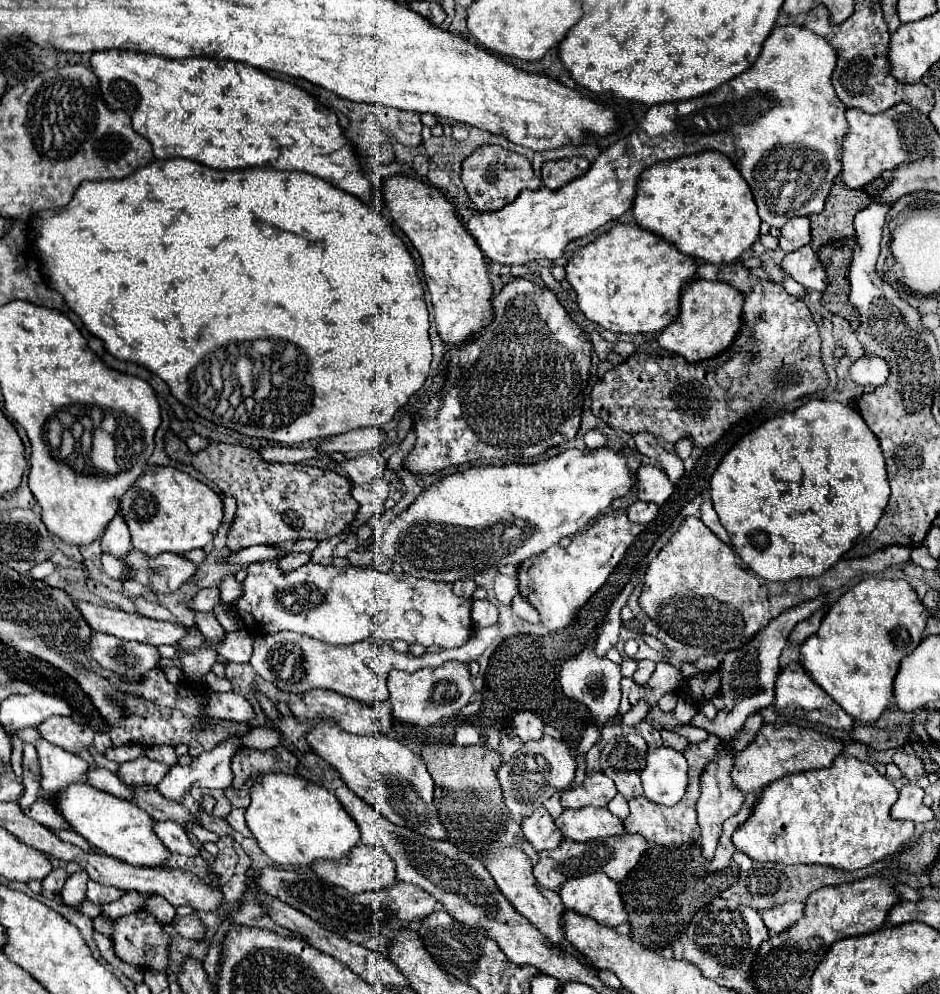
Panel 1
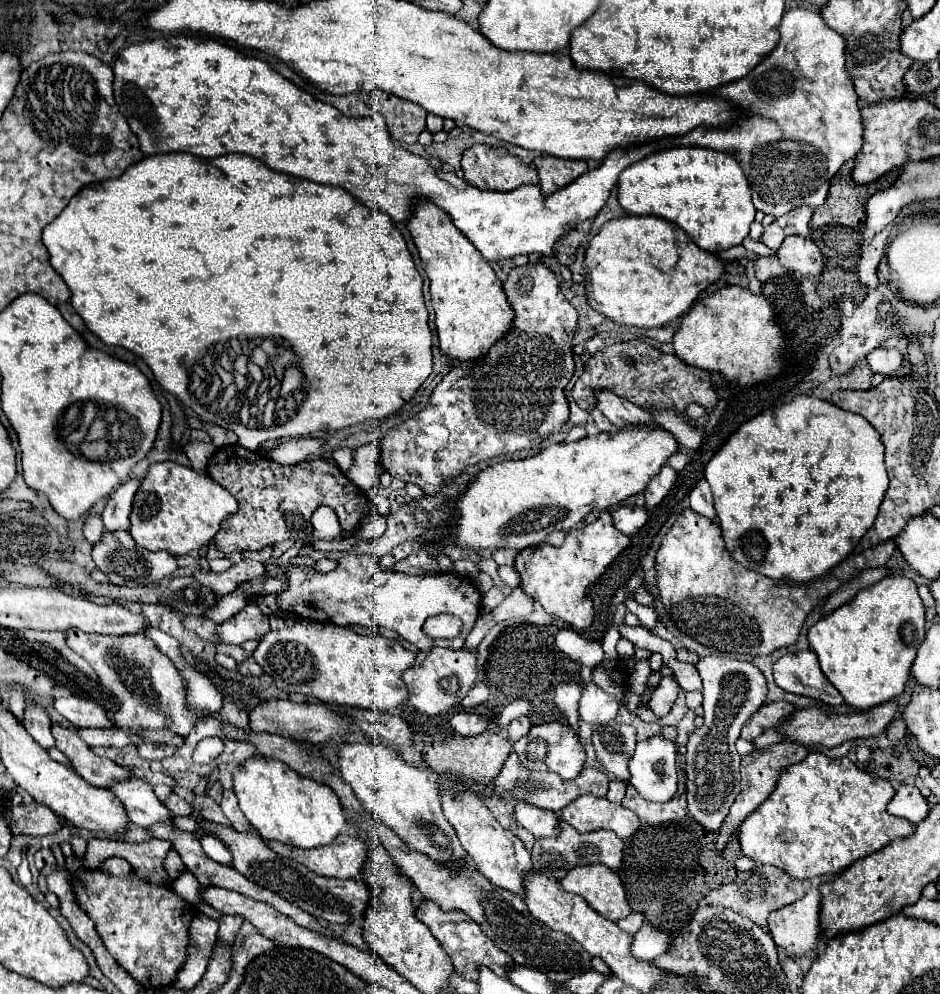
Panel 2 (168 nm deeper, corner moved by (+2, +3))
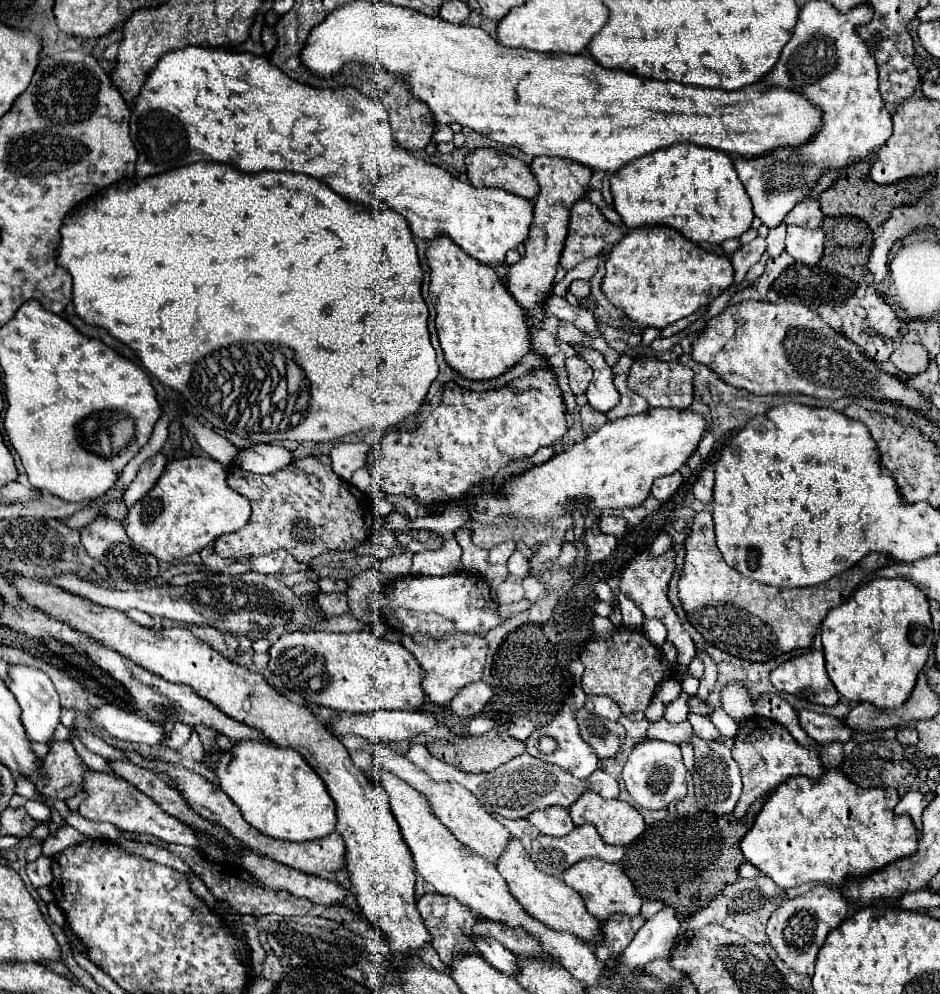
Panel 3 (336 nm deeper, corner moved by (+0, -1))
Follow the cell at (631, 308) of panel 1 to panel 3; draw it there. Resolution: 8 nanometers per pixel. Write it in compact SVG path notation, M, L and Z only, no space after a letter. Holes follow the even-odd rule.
M664 225L626 229L606 259L602 293L640 327L664 329L714 301L732 285L734 269L728 257L704 251L700 245Z

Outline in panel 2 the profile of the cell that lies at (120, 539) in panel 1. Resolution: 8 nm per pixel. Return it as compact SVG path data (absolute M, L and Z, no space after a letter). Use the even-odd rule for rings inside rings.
M128 479L116 491L110 493L110 499L102 511L102 521L108 531L112 529L128 529L128 517L132 499L140 487L140 479Z

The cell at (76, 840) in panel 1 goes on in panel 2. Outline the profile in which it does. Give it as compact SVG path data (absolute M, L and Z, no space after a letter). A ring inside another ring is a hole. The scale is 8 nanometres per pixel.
M30 803L10 807L12 835L50 835L60 829L58 817L44 805Z

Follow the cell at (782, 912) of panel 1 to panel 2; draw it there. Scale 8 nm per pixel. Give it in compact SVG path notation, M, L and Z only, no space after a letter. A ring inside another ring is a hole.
M810 889L802 899L772 911L768 919L770 935L778 947L784 947L786 953L794 959L808 959L814 961L818 957L818 947L822 941L822 929L820 929L820 901L822 895L818 889Z

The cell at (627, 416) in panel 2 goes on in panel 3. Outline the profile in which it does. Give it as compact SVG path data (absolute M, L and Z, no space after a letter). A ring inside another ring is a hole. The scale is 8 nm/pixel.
M582 347L582 359L586 359L594 369L594 379L586 391L588 403L600 413L612 411L618 405L618 389L614 387L614 373L610 365L600 351L594 351L590 347Z

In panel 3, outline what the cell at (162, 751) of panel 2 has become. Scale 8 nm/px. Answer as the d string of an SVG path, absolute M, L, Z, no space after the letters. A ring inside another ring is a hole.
M166 723L164 729L167 737L162 741L162 745L170 749L180 749L188 742L193 727L183 723Z

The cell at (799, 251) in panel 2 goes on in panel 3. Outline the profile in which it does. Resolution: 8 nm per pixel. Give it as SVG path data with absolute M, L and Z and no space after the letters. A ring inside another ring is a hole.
M790 225L786 235L786 253L792 255L798 263L816 267L824 253L824 233L820 229L810 231L804 227Z

